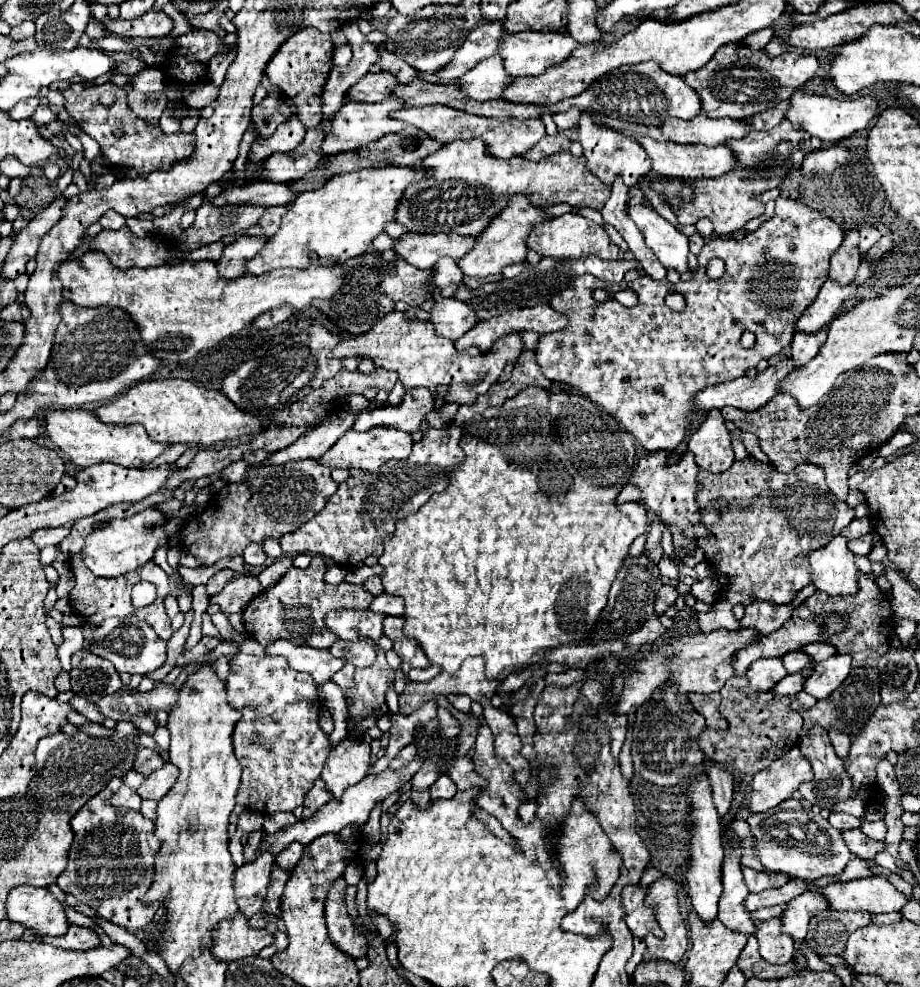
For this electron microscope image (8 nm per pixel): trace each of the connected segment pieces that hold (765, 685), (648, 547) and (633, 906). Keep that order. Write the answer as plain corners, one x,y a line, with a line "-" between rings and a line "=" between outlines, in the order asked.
757,659
747,671
747,679
757,691
769,691
785,675
787,671
779,663
779,659
=
653,519
651,527
649,527
649,533
647,533
647,541
645,541
645,555
651,559
651,561
661,561
663,557
663,549
661,549
661,533
663,533
663,523
=
631,885
623,889
623,905
627,911
625,923
635,937
645,937
647,933
661,937
661,927
653,911
643,903
643,895
645,895
645,889
641,889
639,885

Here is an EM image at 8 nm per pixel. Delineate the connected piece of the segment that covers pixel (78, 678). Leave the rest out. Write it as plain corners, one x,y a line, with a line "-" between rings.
81,649
73,655
71,661
71,689
87,701
97,703
105,695
115,693
123,687
119,671
109,659
103,659
95,653
87,653

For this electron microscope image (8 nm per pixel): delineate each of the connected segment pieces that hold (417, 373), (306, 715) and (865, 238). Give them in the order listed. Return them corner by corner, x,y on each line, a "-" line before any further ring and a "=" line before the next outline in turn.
393,311
379,319
367,333
347,336
331,351
331,357
351,357
351,355
371,357
377,367
397,371
399,381
405,387
427,387
435,395
437,387
445,385
447,387
445,401
459,405
473,405
477,395
485,393
493,383
497,383
507,363
519,361
521,353
523,353
523,339
519,331
513,331
497,339
491,351
483,353
477,347
459,351
451,339
435,335
435,327
431,321
407,319
403,313
=
237,653
229,667
227,699
243,713
233,729
233,749
243,767
237,803
261,815
293,811
319,779
331,751
329,739
317,723
321,711
317,683
311,675
291,671
279,657
=
865,227
865,229
861,231
861,241
859,241
859,251
861,251
861,255
863,255
879,237
881,237
881,233
879,233
876,228

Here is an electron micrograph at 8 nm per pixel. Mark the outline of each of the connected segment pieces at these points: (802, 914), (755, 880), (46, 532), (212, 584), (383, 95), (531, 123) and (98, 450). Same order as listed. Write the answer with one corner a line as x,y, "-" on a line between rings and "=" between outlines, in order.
805,891
803,895
797,895
789,903
785,903
783,913
779,915
781,929
787,935
791,935
795,941
803,939
807,935
809,919
825,909
827,909
827,903
823,903
819,895
811,895
811,891
=
743,869
743,879
749,893
761,893
765,889
783,887
789,881
789,877
783,873
759,873
755,869
=
71,525
69,527
55,527
55,529
39,529
39,531
31,533
31,539
39,549
43,549
47,545
61,543
69,535
69,531
71,531
=
221,569
221,571
217,571
217,573
207,581
207,593
209,593
209,595
221,593
223,587
225,587
225,583
231,581
233,577
235,577
235,571
231,571
231,569
=
385,71
367,73
363,79
359,79
351,87
351,97
355,101
379,103
379,101
385,101
387,97
391,97
397,85
399,85
399,81
395,81
391,77
391,73
385,73
=
423,105
423,107
409,107
409,109
399,109
395,113
397,119
407,121
409,125
429,133
435,139
441,139
445,143
451,143
455,139
483,139
487,147
491,147
493,155
499,155
501,159
511,159
515,155
525,155
537,141
547,137
545,125
539,117
519,121
519,119
505,119
499,121
495,117
481,117
481,115
469,115
465,111
447,107
447,105
=
49,409
45,413
45,437
49,437
71,459
71,463
79,467
91,467
105,461
123,467
143,467
171,447
169,443
155,443
141,425
107,425
101,423
93,411
83,409

